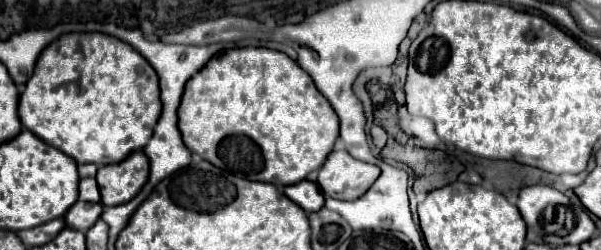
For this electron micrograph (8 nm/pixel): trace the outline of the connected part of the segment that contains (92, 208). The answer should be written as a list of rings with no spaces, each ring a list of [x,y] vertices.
[[[76,201],[74,207],[68,209],[68,213],[64,215],[64,221],[70,229],[82,231],[86,233],[100,217],[102,213],[102,205],[100,203],[84,203],[84,201]]]

